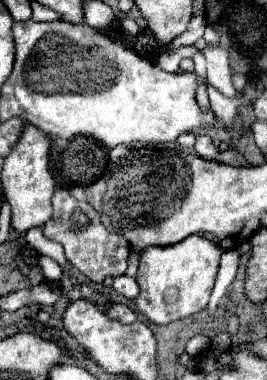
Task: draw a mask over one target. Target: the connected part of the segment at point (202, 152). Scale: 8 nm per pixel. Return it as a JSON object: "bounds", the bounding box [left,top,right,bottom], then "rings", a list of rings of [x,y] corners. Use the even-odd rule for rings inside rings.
{"bounds":[195,134,219,162],"rings":[[[205,134],[197,136],[195,152],[197,152],[197,156],[201,156],[201,158],[205,158],[205,160],[213,160],[213,162],[219,162],[219,160],[217,160],[217,158],[219,158],[219,150],[213,146],[211,138],[209,138],[209,136],[205,136]]]}

